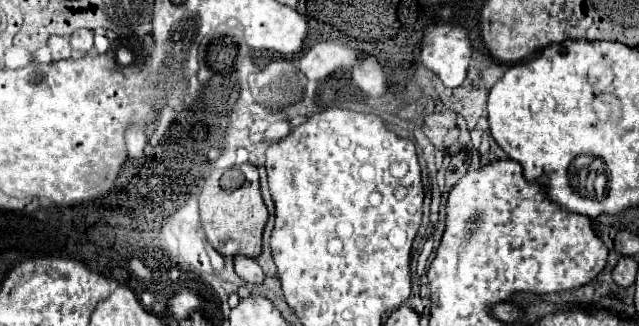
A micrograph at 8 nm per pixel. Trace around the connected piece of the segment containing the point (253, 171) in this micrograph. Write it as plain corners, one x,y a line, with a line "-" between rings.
246,164
242,168
242,174
244,174
242,186
232,188
232,190
222,188
220,176
210,176
200,194
200,214
202,214
202,226
206,232
206,238
222,256
226,256
230,260
236,254
256,258
262,250
262,232
268,222
268,210
264,206
262,194
260,194
260,198
246,198
246,196
242,198
242,192
256,192
256,190
260,192
258,168
252,164

